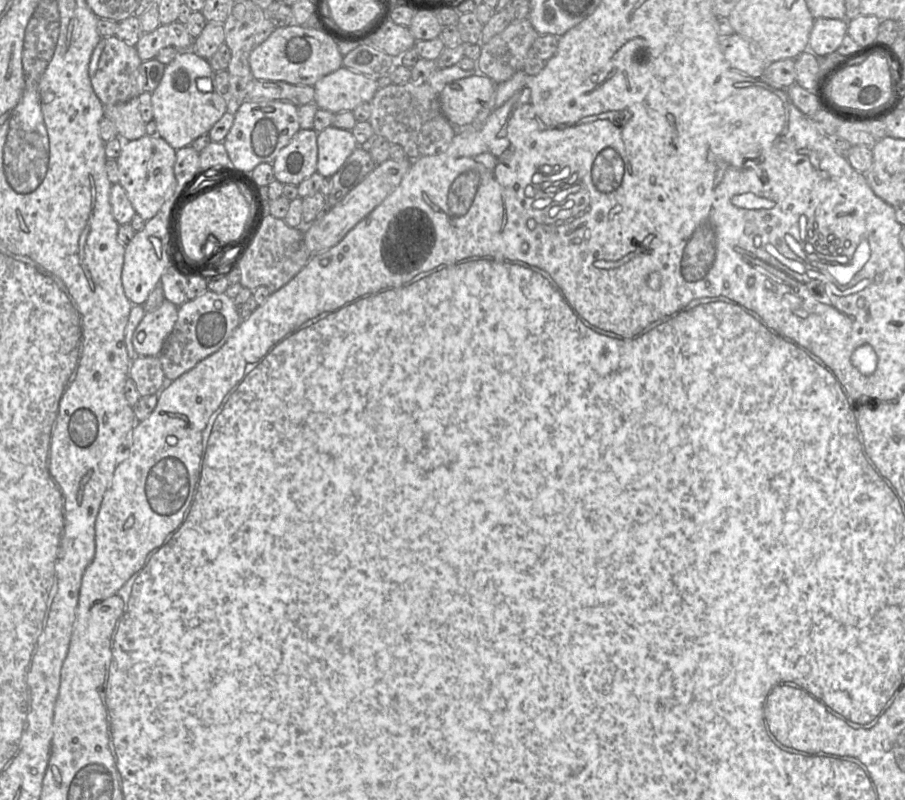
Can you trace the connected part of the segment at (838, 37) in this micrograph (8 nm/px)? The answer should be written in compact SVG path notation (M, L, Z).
M815 18L809 36L809 49L817 56L835 52L847 34L847 19Z

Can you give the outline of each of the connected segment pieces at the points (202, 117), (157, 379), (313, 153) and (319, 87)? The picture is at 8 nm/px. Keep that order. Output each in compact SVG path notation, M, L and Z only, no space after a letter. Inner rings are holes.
M193 50L179 52L175 59L166 65L158 87L152 92L153 120L156 122L158 136L174 150L190 146L200 136L207 135L214 124L228 111L232 104L225 96L214 92L214 70L209 61L198 56Z
M158 356L136 357L131 361L129 378L141 396L158 395L167 383Z
M300 129L272 163L275 180L298 186L317 172L317 135L313 129Z
M341 67L336 71L324 76L313 86L315 91L314 104L323 110L334 114L353 111L363 103L370 103L378 90L376 79L362 73Z

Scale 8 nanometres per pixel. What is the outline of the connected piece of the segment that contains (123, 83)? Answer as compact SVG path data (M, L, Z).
M116 36L102 37L89 62L89 77L93 90L104 106L127 102L139 96L138 71L142 63L136 47Z

